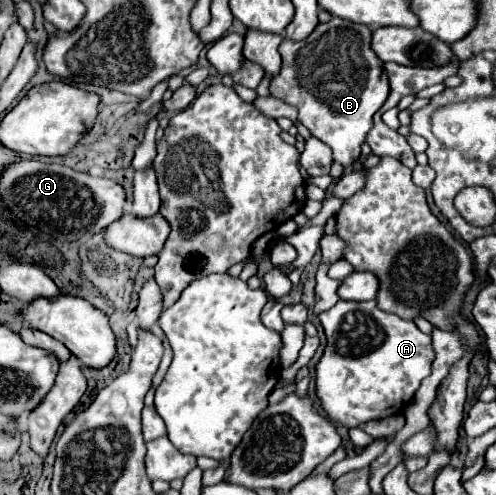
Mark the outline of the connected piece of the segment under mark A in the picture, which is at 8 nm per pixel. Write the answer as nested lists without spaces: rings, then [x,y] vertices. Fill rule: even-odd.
[[[338,300],[318,318],[328,344],[316,366],[316,396],[326,414],[348,428],[402,414],[420,382],[430,376],[434,362],[430,334],[420,332],[412,320],[380,310],[376,300]]]

